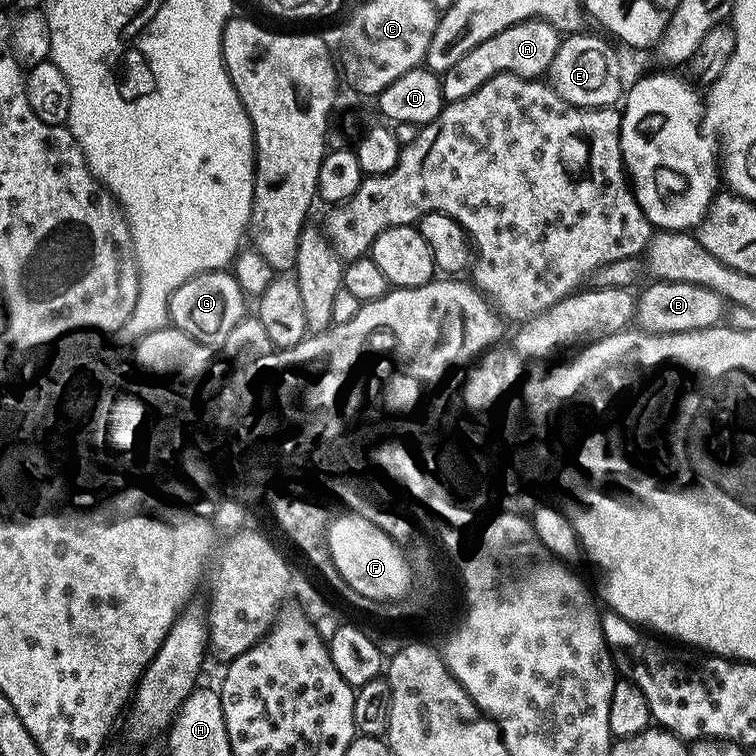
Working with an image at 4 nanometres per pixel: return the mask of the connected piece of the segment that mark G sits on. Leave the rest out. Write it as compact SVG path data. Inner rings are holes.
M225 269L203 272L188 279L171 296L168 315L171 325L190 334L198 342L213 350L227 345L229 334L247 315L246 293L232 275Z

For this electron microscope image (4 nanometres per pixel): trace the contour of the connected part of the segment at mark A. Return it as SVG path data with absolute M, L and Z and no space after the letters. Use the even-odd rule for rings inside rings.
M545 20L518 22L498 34L494 34L494 38L486 38L486 42L474 46L474 50L470 50L470 54L466 54L460 61L454 62L454 66L450 66L450 70L442 73L445 101L451 102L466 98L470 94L474 94L474 90L486 86L486 82L490 82L490 78L503 72L529 78L543 77L554 62L555 55L558 54L561 39L562 33Z

